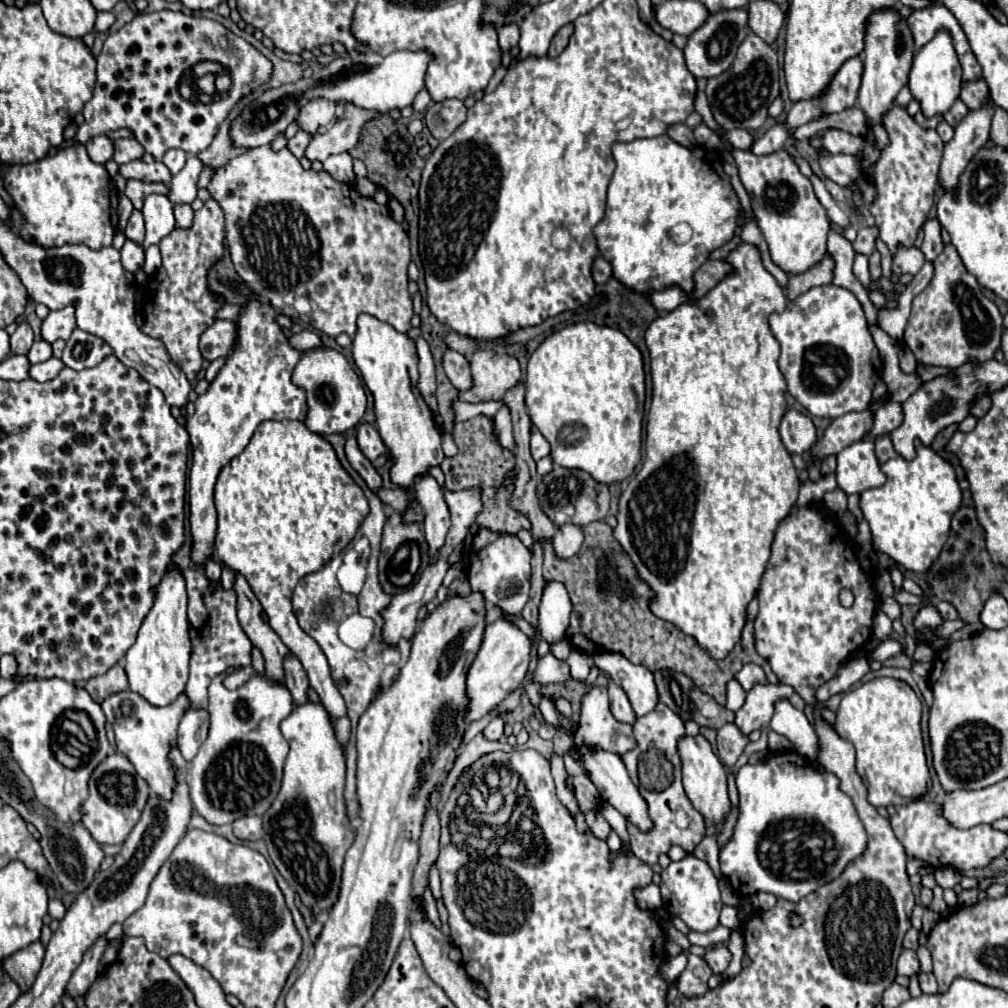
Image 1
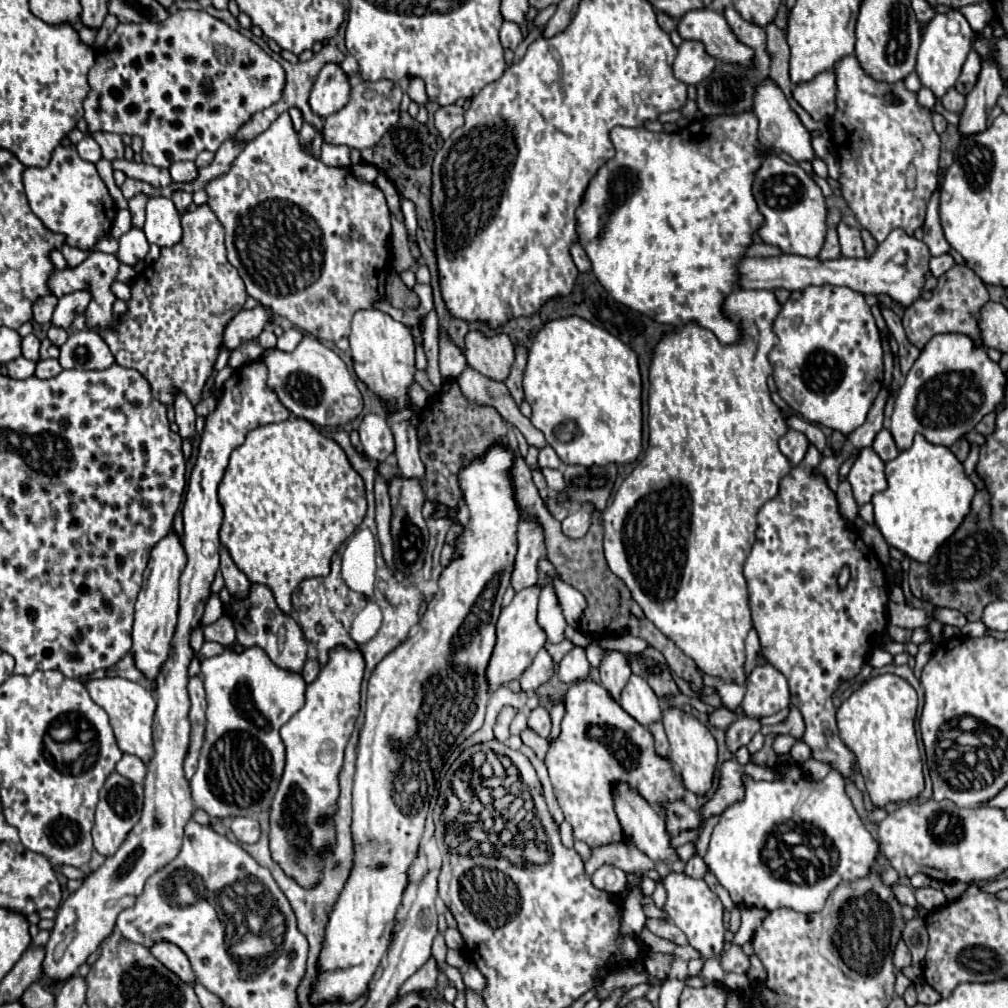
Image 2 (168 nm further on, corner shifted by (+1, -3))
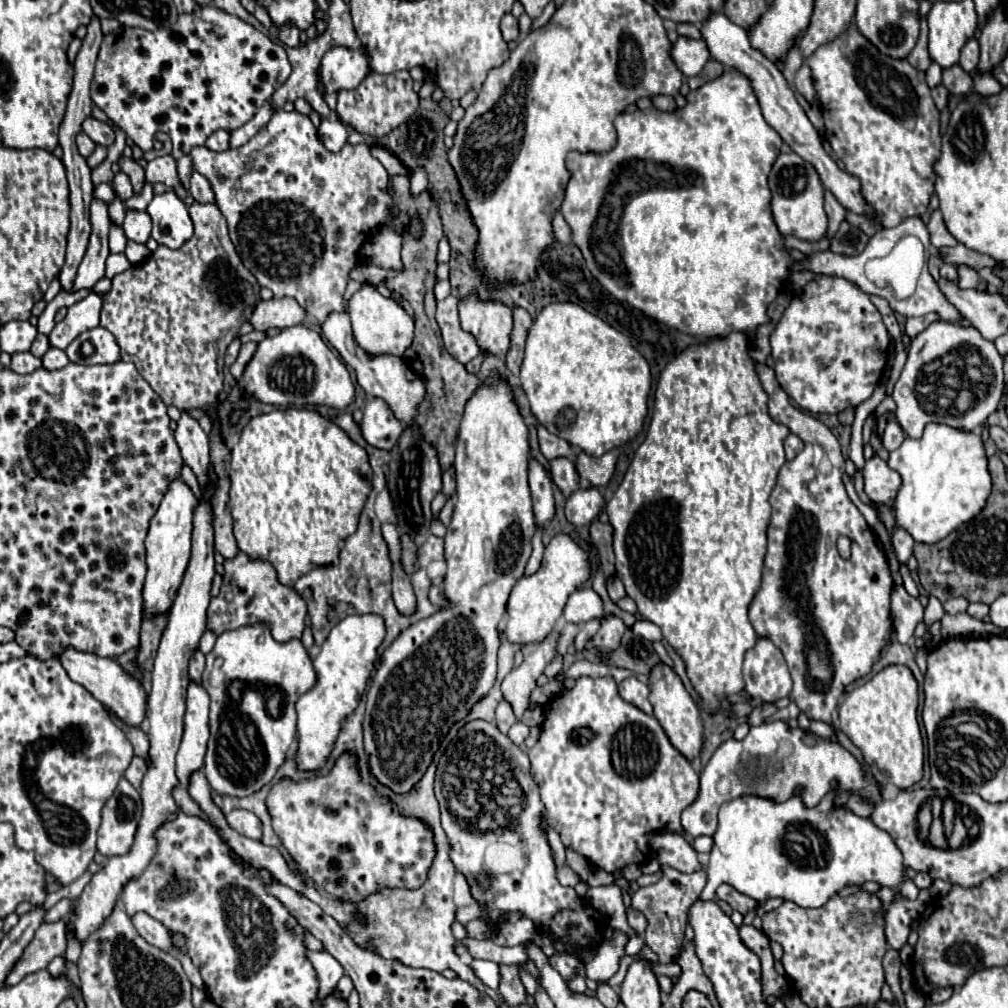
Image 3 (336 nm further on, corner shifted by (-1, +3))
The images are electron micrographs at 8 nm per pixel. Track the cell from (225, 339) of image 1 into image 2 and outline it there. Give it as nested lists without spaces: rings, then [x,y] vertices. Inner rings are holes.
[[[258,305],[254,309],[242,309],[228,325],[226,331],[222,333],[222,349],[234,351],[248,339],[254,339],[262,333],[264,325],[270,321],[270,313],[266,307]]]

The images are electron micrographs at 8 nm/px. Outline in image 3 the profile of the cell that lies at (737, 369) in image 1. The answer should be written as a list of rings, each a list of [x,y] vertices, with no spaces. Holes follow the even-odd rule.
[[[730,333],[726,339],[712,339],[704,345],[692,345],[684,353],[680,353],[660,375],[656,389],[654,415],[646,433],[646,439],[636,449],[634,459],[626,471],[626,477],[614,497],[608,501],[606,511],[610,515],[610,523],[614,527],[614,553],[616,553],[616,577],[624,583],[626,595],[632,597],[638,605],[638,613],[660,627],[668,645],[682,657],[686,665],[688,679],[702,699],[702,705],[708,713],[716,713],[720,709],[720,701],[730,693],[738,693],[744,689],[742,677],[742,659],[744,653],[756,643],[758,635],[748,621],[748,607],[760,589],[762,581],[762,563],[766,555],[766,529],[770,521],[770,503],[768,497],[776,485],[778,469],[784,465],[784,439],[788,437],[788,427],[772,421],[768,415],[768,395],[760,385],[760,379],[754,369],[754,361],[748,355],[748,343],[742,341],[742,333]]]

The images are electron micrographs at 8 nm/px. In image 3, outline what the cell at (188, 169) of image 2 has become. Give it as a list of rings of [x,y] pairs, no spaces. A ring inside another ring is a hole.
[[[194,171],[194,173],[192,173],[192,179],[190,179],[190,195],[192,195],[198,203],[202,203],[202,205],[206,205],[206,203],[216,203],[208,179],[202,177],[198,171]]]

